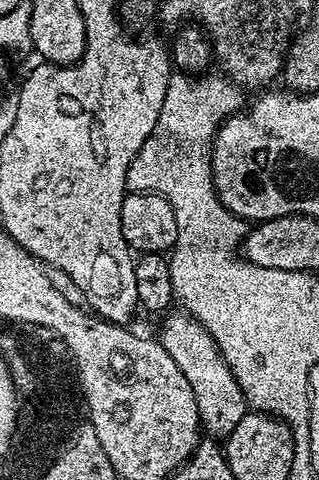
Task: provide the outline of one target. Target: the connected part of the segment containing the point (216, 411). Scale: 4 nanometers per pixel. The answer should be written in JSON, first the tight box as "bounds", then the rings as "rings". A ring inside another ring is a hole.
{"bounds":[159,312,250,439],"rings":[[[170,312],[164,318],[165,326],[159,334],[161,346],[165,348],[167,355],[171,355],[171,359],[175,359],[179,371],[183,371],[183,376],[187,378],[187,383],[191,383],[191,391],[195,391],[195,403],[201,412],[204,432],[210,438],[224,439],[231,431],[235,431],[239,419],[250,412],[249,405],[245,402],[243,391],[233,378],[213,336],[188,313],[176,312]]]}

